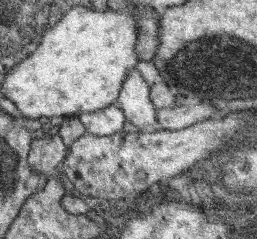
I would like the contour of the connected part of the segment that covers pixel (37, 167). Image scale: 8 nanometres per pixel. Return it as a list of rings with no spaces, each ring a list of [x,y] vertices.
[[[41,133],[32,139],[28,154],[28,164],[36,173],[53,175],[60,167],[64,158],[68,157],[69,149],[63,144],[59,135]]]

